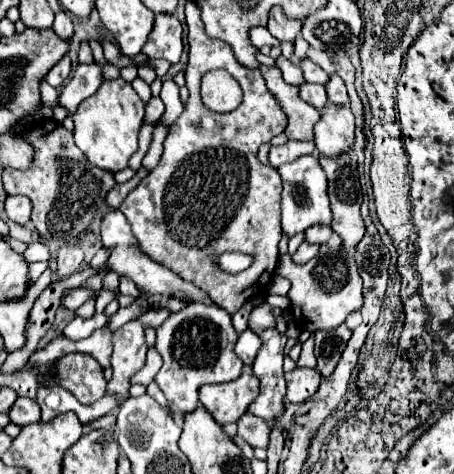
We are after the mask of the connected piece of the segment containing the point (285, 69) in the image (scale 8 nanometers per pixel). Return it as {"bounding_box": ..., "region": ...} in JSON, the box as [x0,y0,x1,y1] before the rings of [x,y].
{"bounding_box":[276,57,304,87],"region":[[[278,57],[276,59],[276,67],[282,71],[282,77],[284,77],[284,81],[286,83],[290,83],[290,85],[296,85],[296,87],[300,87],[302,83],[304,83],[304,75],[302,75],[302,69],[300,67],[296,67],[292,61],[288,61],[286,57]]]}

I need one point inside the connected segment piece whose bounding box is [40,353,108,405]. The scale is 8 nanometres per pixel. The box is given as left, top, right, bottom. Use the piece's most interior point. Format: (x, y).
(80, 373)

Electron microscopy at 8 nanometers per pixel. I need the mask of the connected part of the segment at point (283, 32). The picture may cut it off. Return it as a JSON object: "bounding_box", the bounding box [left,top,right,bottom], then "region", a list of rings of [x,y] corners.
{"bounding_box":[268,7,302,43],"region":[[[274,7],[270,11],[270,19],[268,19],[268,31],[278,39],[278,41],[290,41],[294,43],[296,35],[302,31],[302,23],[296,19],[288,19],[280,7]]]}

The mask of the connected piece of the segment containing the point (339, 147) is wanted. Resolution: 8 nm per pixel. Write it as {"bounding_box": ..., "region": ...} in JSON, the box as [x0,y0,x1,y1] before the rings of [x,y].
{"bounding_box":[314,103,354,159],"region":[[[328,103],[314,127],[314,145],[326,159],[338,159],[354,145],[354,115],[348,107]]]}

